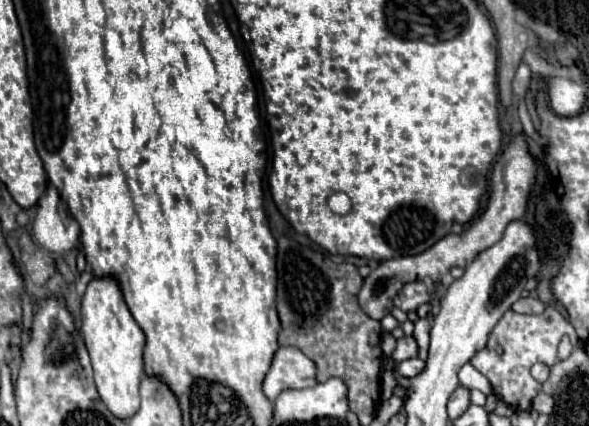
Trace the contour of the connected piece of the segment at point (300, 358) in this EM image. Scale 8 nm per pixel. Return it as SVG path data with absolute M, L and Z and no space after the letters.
M279 347L263 381L265 397L273 401L283 389L303 389L313 385L317 385L315 363L297 347Z

